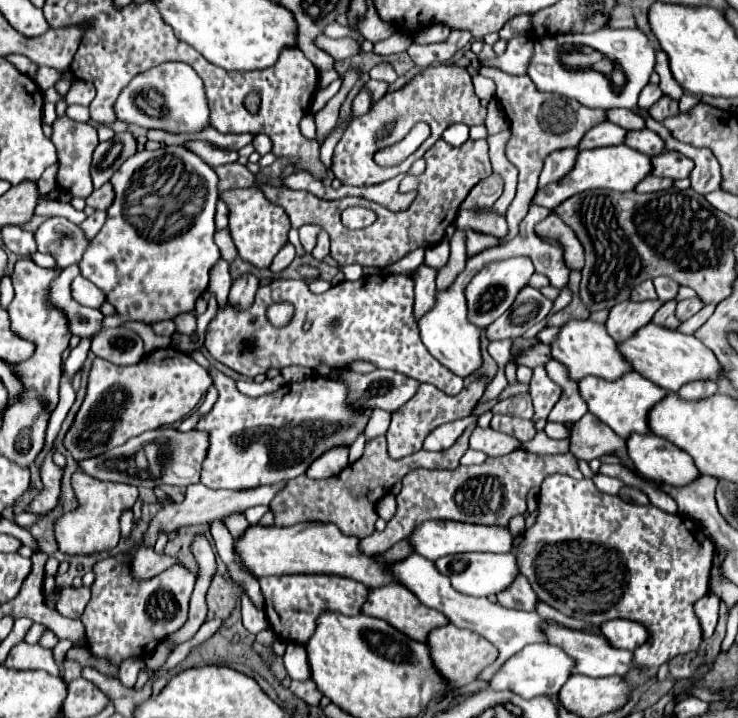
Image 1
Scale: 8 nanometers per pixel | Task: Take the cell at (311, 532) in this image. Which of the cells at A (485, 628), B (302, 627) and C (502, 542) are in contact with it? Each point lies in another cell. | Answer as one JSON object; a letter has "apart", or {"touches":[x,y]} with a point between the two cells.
{"A":{"touches":[395,563]},"B":{"touches":[316,573]},"C":{"touches":[408,545]}}

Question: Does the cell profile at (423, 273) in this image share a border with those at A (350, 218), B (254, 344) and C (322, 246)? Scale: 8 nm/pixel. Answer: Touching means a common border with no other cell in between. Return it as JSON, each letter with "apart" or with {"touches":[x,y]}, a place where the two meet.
{"A":"apart","B":{"touches":[413,300]},"C":"apart"}

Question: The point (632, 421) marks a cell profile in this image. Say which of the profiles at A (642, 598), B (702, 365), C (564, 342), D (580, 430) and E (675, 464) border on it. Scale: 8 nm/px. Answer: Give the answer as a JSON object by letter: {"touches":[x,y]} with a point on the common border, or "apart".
{"A":"apart","B":{"touches":[651,380]},"C":{"touches":[603,377]},"D":{"touches":[606,425]},"E":{"touches":[637,433]}}

